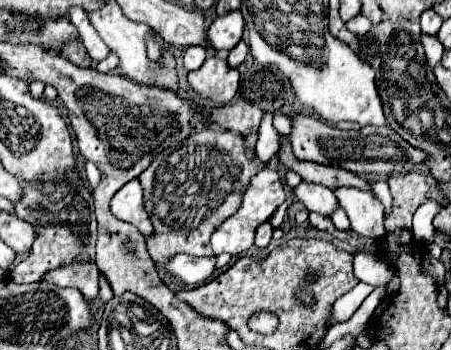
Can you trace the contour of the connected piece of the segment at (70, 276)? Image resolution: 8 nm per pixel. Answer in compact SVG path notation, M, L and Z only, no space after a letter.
M76 259L70 265L62 265L44 275L42 281L54 283L60 287L76 287L88 301L94 301L98 295L98 277L100 271L94 261Z

